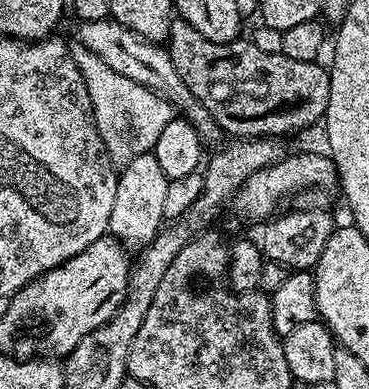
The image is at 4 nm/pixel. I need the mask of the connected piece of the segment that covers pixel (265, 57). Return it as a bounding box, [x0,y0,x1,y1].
[167,17,329,139]

